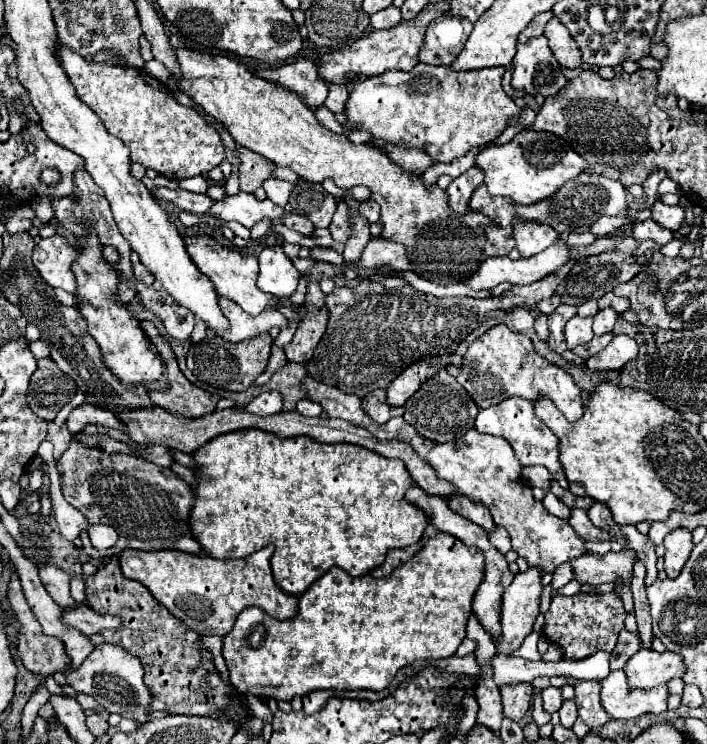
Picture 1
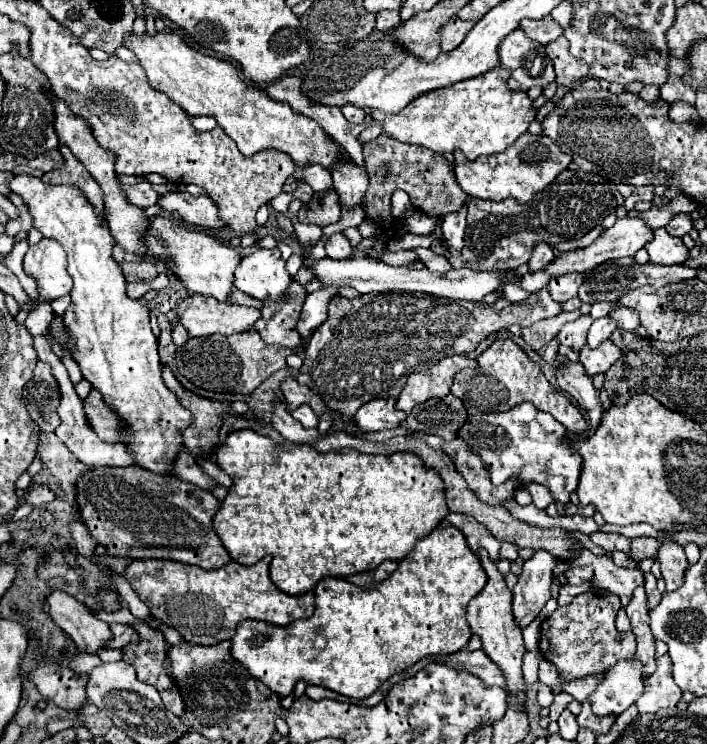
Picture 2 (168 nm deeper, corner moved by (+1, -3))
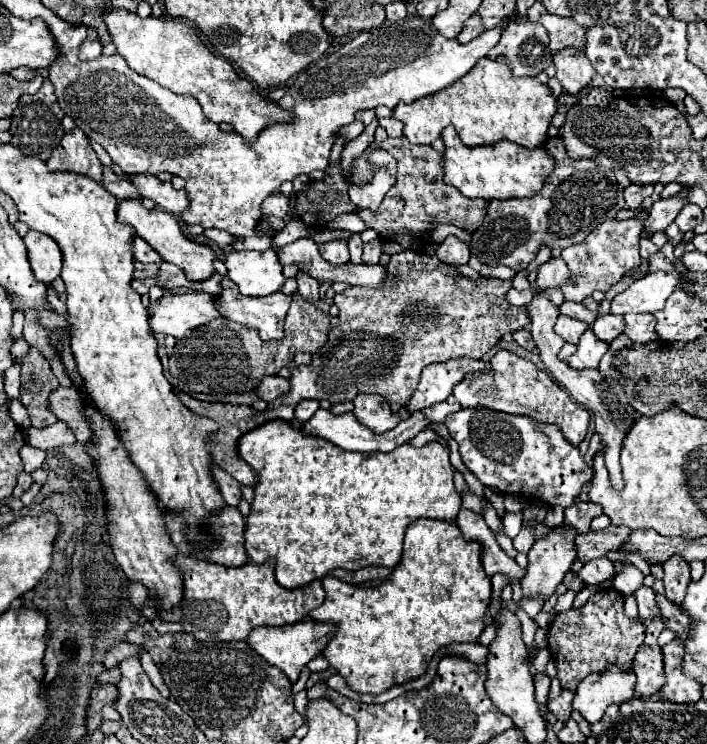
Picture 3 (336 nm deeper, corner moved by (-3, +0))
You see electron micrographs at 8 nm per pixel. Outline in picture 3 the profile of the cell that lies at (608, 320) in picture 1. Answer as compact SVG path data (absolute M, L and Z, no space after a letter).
M602 315L592 323L592 331L600 341L612 343L612 339L616 339L616 335L620 335L624 331L624 319L620 315Z

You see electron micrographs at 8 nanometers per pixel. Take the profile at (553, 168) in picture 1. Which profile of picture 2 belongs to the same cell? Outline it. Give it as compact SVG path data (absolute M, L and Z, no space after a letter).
M524 134L508 146L508 150L480 156L478 160L468 160L460 150L454 150L454 174L458 186L472 198L480 200L504 200L516 198L520 204L526 204L536 192L544 190L564 168L570 164L570 156L560 152L560 148L548 136Z

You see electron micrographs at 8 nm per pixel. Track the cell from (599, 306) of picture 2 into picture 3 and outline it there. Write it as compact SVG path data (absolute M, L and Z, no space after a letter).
M666 243L661 250L676 265L676 271L674 273L654 271L648 273L646 277L636 279L630 287L626 287L612 299L610 313L614 315L656 313L658 309L664 307L672 289L678 285L678 273L682 273L686 267L675 257L674 247L670 243Z

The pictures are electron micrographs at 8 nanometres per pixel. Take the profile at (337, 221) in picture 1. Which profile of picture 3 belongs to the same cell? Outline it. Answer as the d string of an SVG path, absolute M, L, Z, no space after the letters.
M334 239L334 241L326 241L320 245L320 253L324 255L324 259L328 259L330 263L346 263L350 259L350 253L348 253L348 243L346 241L340 241L340 239Z

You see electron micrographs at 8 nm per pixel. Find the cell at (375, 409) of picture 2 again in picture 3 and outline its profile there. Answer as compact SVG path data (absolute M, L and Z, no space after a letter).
M356 395L352 403L354 403L354 415L374 433L384 433L396 427L396 423L410 417L408 409L400 409L398 413L394 413L382 395Z

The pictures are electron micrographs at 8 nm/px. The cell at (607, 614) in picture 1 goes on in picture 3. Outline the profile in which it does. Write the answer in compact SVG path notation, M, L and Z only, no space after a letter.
M602 589L602 591L596 591L582 607L578 609L568 609L564 613L558 613L550 627L548 627L548 649L556 661L556 667L558 667L558 679L562 683L564 689L568 691L576 691L578 689L578 683L590 675L590 673L596 673L596 671L602 671L610 665L620 665L624 669L630 669L632 665L632 659L638 651L638 647L644 643L644 627L642 627L642 621L640 619L628 619L624 615L624 595L618 593L616 589Z

